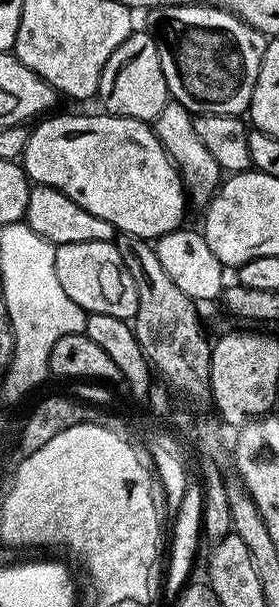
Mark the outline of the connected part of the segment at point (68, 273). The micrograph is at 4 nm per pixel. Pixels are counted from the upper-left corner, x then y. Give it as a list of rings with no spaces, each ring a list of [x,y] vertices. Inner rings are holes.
[[[81,241],[56,247],[55,268],[61,289],[69,293],[81,310],[93,315],[109,313],[109,317],[134,320],[139,284],[133,281],[129,269],[125,269],[125,261],[121,261],[121,253],[114,242]]]

